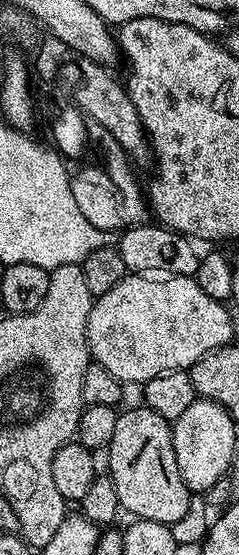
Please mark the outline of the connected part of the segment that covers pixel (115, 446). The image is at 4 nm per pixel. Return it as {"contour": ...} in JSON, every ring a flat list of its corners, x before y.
{"contour":[[137,405,129,411,121,410,114,421,114,437,106,448,107,474,118,493,121,512,137,519,172,523,185,516,190,492,178,473,178,457,174,457,172,423,158,417,148,407]]}

